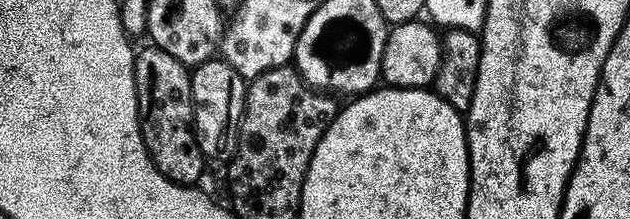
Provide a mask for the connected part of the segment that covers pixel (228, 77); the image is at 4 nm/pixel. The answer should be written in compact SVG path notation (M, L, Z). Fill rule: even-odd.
M211 58L190 73L194 99L194 133L207 161L229 162L238 149L238 131L246 114L247 81L221 58Z

